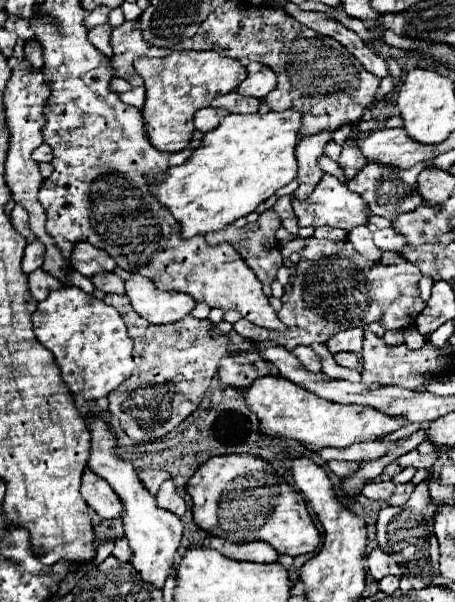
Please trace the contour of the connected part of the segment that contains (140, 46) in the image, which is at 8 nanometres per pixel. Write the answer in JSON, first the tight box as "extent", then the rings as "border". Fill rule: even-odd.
{"extent":[110,20,164,86],"border":[[[138,20],[134,22],[124,22],[122,26],[112,30],[110,44],[114,48],[112,56],[112,68],[118,78],[124,78],[132,86],[142,86],[142,78],[134,70],[134,60],[142,56],[164,56],[158,48],[150,48],[140,34],[140,24]]]}

